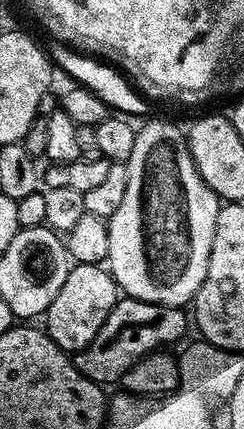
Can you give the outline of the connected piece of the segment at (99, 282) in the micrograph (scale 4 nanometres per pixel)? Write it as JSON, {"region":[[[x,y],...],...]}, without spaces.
{"region":[[[94,263],[69,266],[66,281],[62,281],[62,289],[58,289],[58,297],[50,301],[48,310],[42,316],[43,330],[64,351],[80,351],[98,337],[98,329],[102,329],[102,321],[110,317],[110,309],[114,309],[117,298],[118,288],[111,271]]]}

